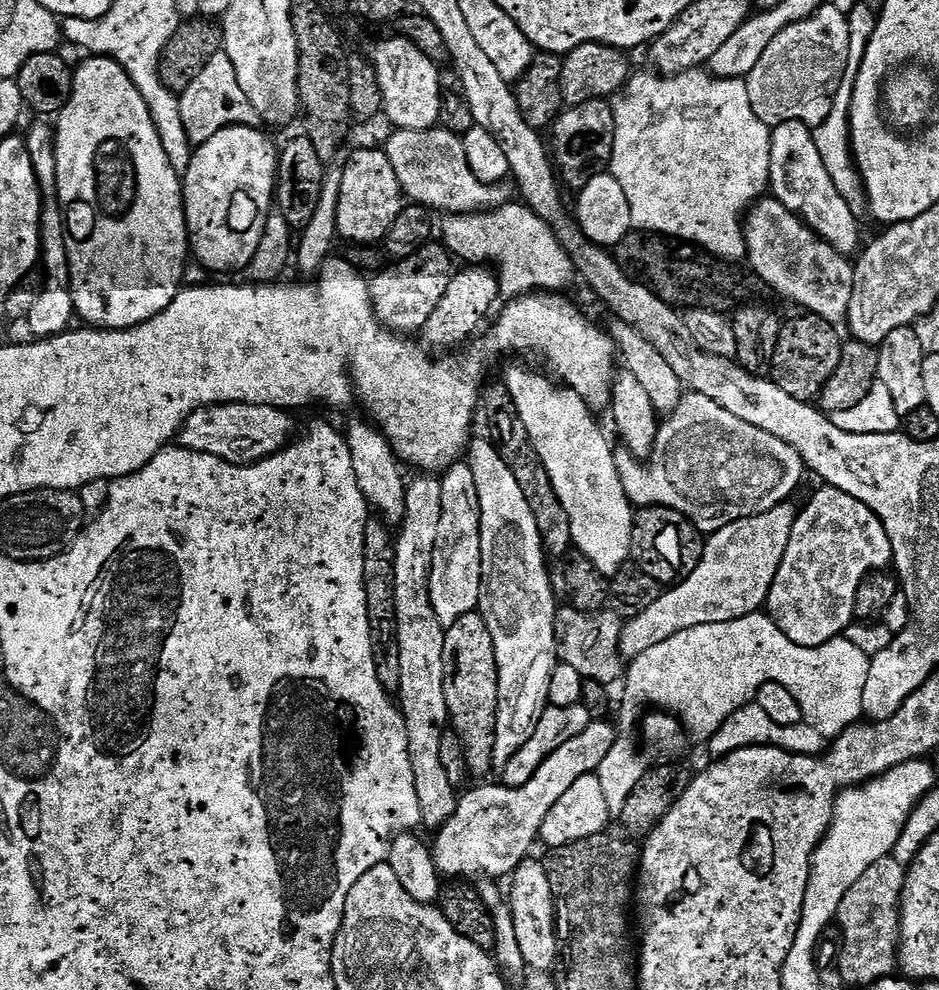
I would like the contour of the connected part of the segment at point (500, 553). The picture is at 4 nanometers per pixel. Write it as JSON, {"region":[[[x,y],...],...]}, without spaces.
{"region":[[[473,439],[466,449],[466,462],[474,474],[480,507],[480,541],[482,542],[482,582],[480,583],[480,617],[490,630],[494,642],[496,669],[498,670],[498,710],[496,711],[496,741],[492,767],[503,770],[506,762],[530,742],[530,734],[538,726],[544,709],[549,707],[550,674],[556,669],[558,659],[555,642],[555,614],[558,607],[552,580],[548,577],[548,564],[544,543],[534,522],[534,510],[522,494],[522,486],[514,478],[510,466],[502,462],[502,454],[491,439]]]}

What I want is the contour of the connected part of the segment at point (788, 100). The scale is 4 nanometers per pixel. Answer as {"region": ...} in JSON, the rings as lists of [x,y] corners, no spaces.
{"region":[[[825,2],[810,18],[786,26],[786,30],[782,30],[782,34],[766,46],[762,58],[758,58],[758,66],[754,66],[746,77],[746,83],[754,114],[758,114],[760,121],[769,128],[774,129],[780,123],[791,121],[809,126],[826,122],[837,94],[842,91],[843,84],[840,83],[848,72],[848,59],[852,56],[852,24],[847,15],[849,13],[843,7],[835,8],[832,2]]]}

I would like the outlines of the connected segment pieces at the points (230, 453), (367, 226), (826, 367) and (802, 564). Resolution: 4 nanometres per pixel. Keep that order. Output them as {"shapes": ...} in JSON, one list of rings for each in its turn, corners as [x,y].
{"shapes":[[[[211,404],[189,414],[180,427],[178,444],[191,452],[205,452],[231,464],[256,464],[288,447],[296,428],[288,416],[291,415],[287,411],[274,406]]],[[[379,147],[358,149],[343,169],[342,190],[336,211],[336,231],[343,239],[345,236],[352,240],[348,242],[353,245],[379,245],[390,226],[394,226],[394,218],[398,218],[406,203],[398,174],[394,174],[390,158]]],[[[798,314],[792,321],[785,323],[778,334],[778,344],[774,349],[770,379],[786,394],[805,402],[819,397],[826,386],[830,374],[838,370],[842,351],[842,339],[837,325],[826,322],[811,314]]],[[[820,486],[813,494],[812,501],[804,509],[799,509],[790,542],[786,546],[786,554],[782,554],[778,574],[770,586],[767,615],[771,616],[778,630],[782,630],[786,638],[790,638],[790,642],[803,648],[822,646],[837,639],[844,629],[853,623],[854,598],[865,576],[887,569],[891,564],[890,538],[880,519],[865,504],[858,502],[858,498],[850,498],[850,494],[842,494],[842,490],[837,488]]]]}

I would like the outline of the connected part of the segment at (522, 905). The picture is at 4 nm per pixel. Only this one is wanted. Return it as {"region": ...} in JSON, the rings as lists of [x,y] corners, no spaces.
{"region":[[[527,858],[514,869],[510,882],[506,899],[524,963],[531,971],[551,973],[556,967],[556,899],[550,894],[550,878],[539,859]]]}

